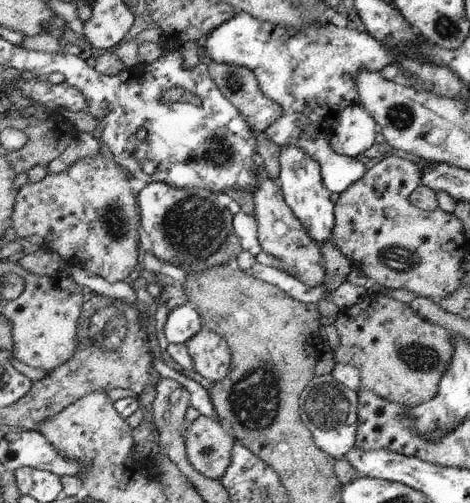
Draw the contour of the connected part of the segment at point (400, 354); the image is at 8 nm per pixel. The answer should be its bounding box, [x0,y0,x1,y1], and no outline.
[333,293,453,407]

